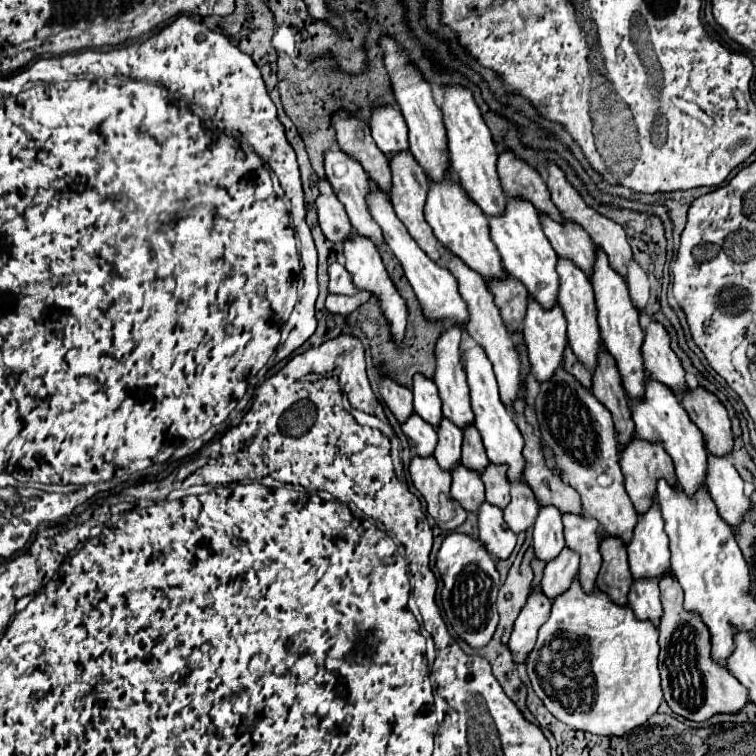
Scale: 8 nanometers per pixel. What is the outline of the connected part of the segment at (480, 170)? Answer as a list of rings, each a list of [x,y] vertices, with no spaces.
[[[451,86],[445,88],[445,104],[443,104],[443,122],[449,138],[451,152],[451,168],[467,196],[483,210],[483,214],[501,214],[503,206],[507,206],[507,198],[503,194],[499,174],[497,174],[497,148],[491,140],[491,132],[481,118],[481,112],[473,100],[473,94],[467,88]]]

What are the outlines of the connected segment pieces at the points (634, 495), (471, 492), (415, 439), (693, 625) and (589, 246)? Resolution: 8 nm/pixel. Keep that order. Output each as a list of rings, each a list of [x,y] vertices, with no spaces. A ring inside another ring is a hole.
[[[633,440],[631,444],[627,444],[621,454],[619,454],[619,464],[621,464],[621,472],[625,476],[625,488],[627,488],[627,494],[637,510],[637,514],[645,514],[649,510],[651,504],[655,504],[655,488],[657,488],[657,482],[661,478],[665,478],[671,486],[677,484],[677,476],[675,476],[675,470],[673,470],[673,462],[671,458],[667,456],[667,452],[663,450],[661,444],[653,444],[653,442],[647,442],[647,440]]]
[[[459,464],[453,472],[453,486],[451,486],[451,498],[463,506],[465,512],[479,512],[479,506],[485,500],[485,488],[477,472],[467,470],[463,464]]]
[[[413,414],[405,424],[403,424],[403,432],[409,440],[409,446],[411,446],[411,454],[413,456],[433,456],[435,452],[435,442],[437,440],[437,434],[435,434],[435,428],[431,428],[431,424],[423,422],[417,414]]]
[[[663,576],[659,580],[659,588],[661,588],[661,604],[663,604],[663,610],[665,610],[661,626],[659,626],[659,646],[661,646],[659,672],[661,672],[665,702],[669,704],[669,708],[677,716],[683,716],[683,718],[693,720],[693,722],[705,722],[715,714],[739,714],[743,710],[743,706],[749,702],[747,688],[735,676],[731,676],[731,672],[725,666],[711,660],[709,630],[701,622],[699,616],[685,612],[685,608],[683,608],[683,590],[675,582],[675,578],[673,576]]]
[[[539,214],[539,216],[541,216],[543,232],[549,238],[557,256],[567,258],[591,278],[593,264],[595,264],[595,246],[591,238],[585,234],[585,230],[581,230],[579,226],[575,226],[575,222],[569,222],[569,220],[559,224],[545,214]]]

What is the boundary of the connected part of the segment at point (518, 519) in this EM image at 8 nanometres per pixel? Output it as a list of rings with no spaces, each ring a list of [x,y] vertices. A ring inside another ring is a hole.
[[[511,484],[511,502],[505,508],[505,522],[507,526],[519,534],[525,532],[529,526],[535,524],[535,518],[539,514],[539,504],[535,502],[535,496],[531,488],[525,484]]]

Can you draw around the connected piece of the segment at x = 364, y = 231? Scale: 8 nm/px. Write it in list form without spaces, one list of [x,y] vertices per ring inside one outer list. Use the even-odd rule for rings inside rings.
[[[327,152],[325,154],[325,172],[327,172],[327,180],[333,188],[333,192],[337,194],[337,198],[341,200],[341,204],[345,206],[347,214],[349,214],[349,220],[351,220],[351,226],[355,230],[357,236],[365,236],[369,238],[371,242],[375,242],[377,248],[383,248],[385,242],[383,242],[383,232],[381,232],[381,226],[371,218],[371,212],[369,212],[369,206],[367,206],[367,194],[369,194],[369,176],[365,174],[365,170],[359,166],[359,162],[355,162],[353,158],[349,158],[347,154],[343,152]]]

